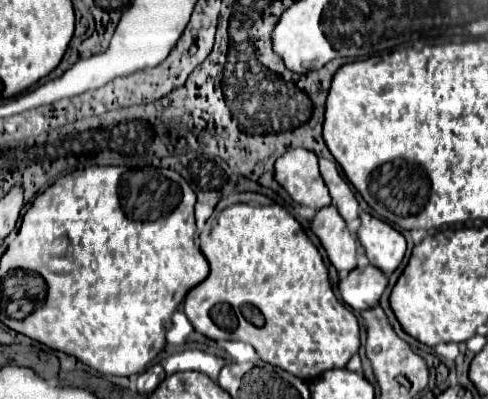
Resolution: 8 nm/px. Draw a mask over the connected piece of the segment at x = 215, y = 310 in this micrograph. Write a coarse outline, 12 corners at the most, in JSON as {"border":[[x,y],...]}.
{"border":[[277,203],[227,205],[183,311],[311,383],[359,351],[317,247]]}

